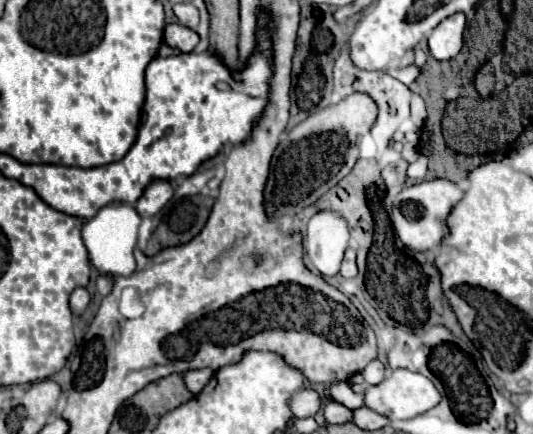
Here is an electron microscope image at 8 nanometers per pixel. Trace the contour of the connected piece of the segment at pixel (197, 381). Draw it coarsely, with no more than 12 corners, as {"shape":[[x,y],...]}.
{"shape":[[191,369],[183,373],[185,387],[193,395],[207,385],[213,369]]}

